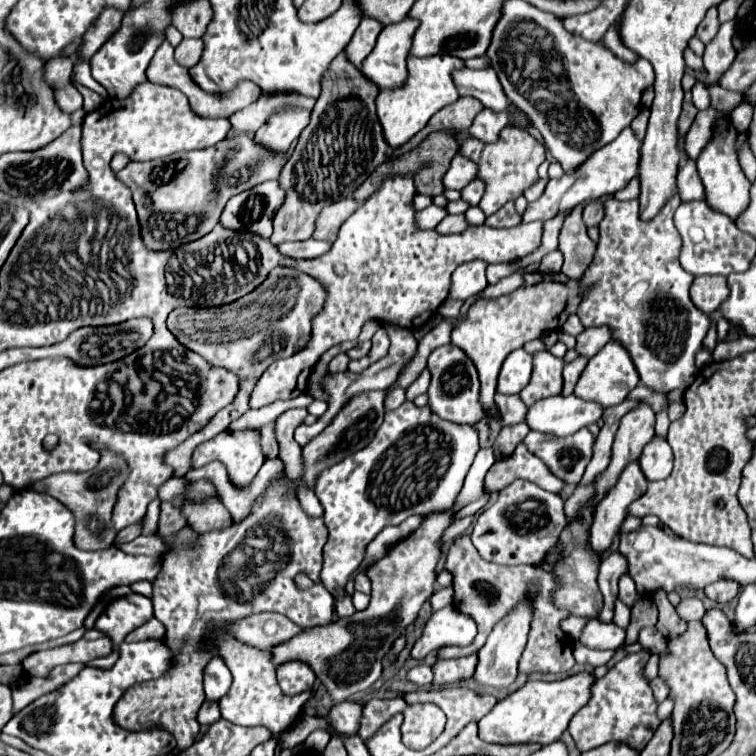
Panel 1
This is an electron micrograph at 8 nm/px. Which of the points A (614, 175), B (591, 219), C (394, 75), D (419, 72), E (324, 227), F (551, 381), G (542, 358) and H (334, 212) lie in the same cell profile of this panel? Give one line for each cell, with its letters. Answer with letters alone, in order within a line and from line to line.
A
B
C
D
E H
F G

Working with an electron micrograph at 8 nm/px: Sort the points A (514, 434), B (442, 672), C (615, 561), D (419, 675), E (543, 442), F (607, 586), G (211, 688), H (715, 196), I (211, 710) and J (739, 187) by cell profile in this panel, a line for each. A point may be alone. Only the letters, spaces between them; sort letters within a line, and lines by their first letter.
A
B
C F
D
E
G
H J
I

